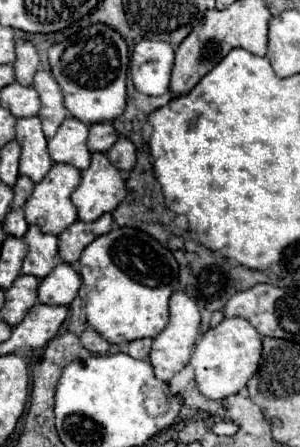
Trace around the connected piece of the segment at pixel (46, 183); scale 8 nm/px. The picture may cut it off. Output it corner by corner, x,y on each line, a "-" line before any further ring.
53,164
53,168
47,172
47,176
35,186
31,198
25,206
25,218
29,224
37,224
47,234
61,234
69,224
77,220
77,210
71,202
71,192
79,186
81,172
71,164

